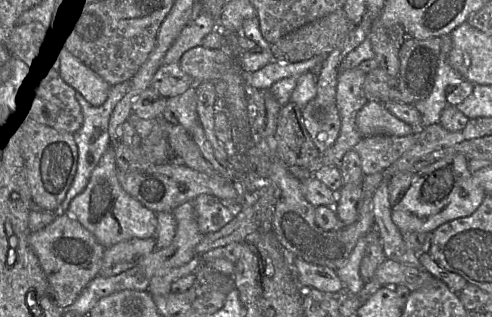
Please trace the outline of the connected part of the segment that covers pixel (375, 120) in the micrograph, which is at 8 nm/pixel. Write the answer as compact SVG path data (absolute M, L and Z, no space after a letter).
M368 101L357 113L356 126L362 137L386 134L403 137L415 128L399 120L380 102Z

